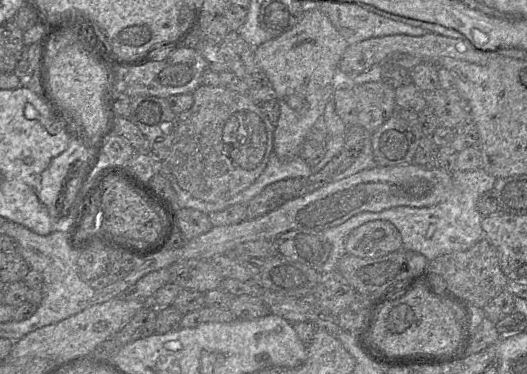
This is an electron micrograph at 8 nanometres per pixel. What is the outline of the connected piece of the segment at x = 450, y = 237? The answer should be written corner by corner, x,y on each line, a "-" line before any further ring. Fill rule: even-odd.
482,168
472,171
455,170
451,173
451,178
452,189
449,196
437,205
422,208
398,206
380,212
363,212
339,226
322,231
332,245
332,251
319,271
321,273
337,271
338,261
347,254
345,244
349,234
359,226
376,220
392,223
401,235
402,250
417,252
428,261
445,254
470,249
484,236
481,227
483,216
477,209
478,200
484,193
493,189
496,178

